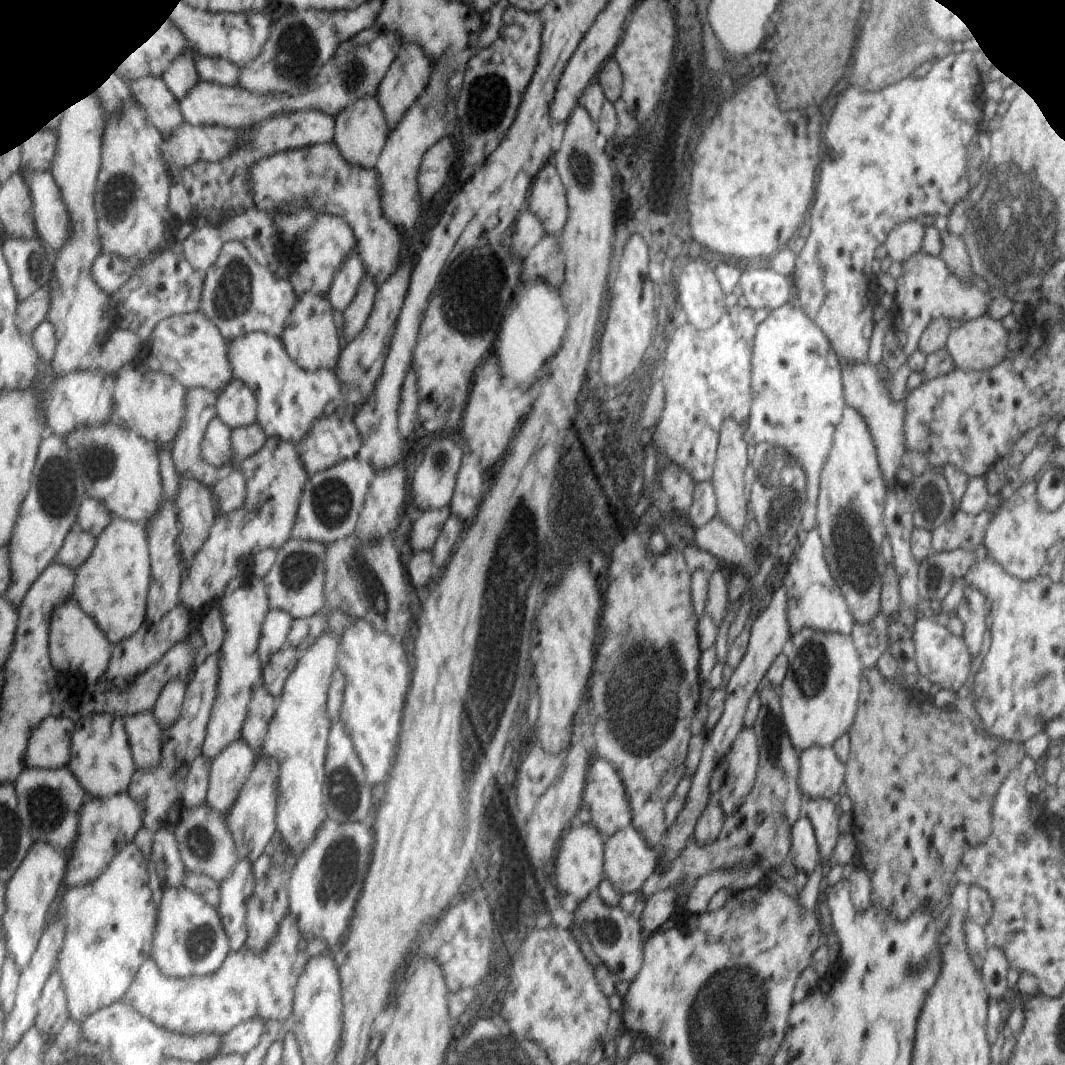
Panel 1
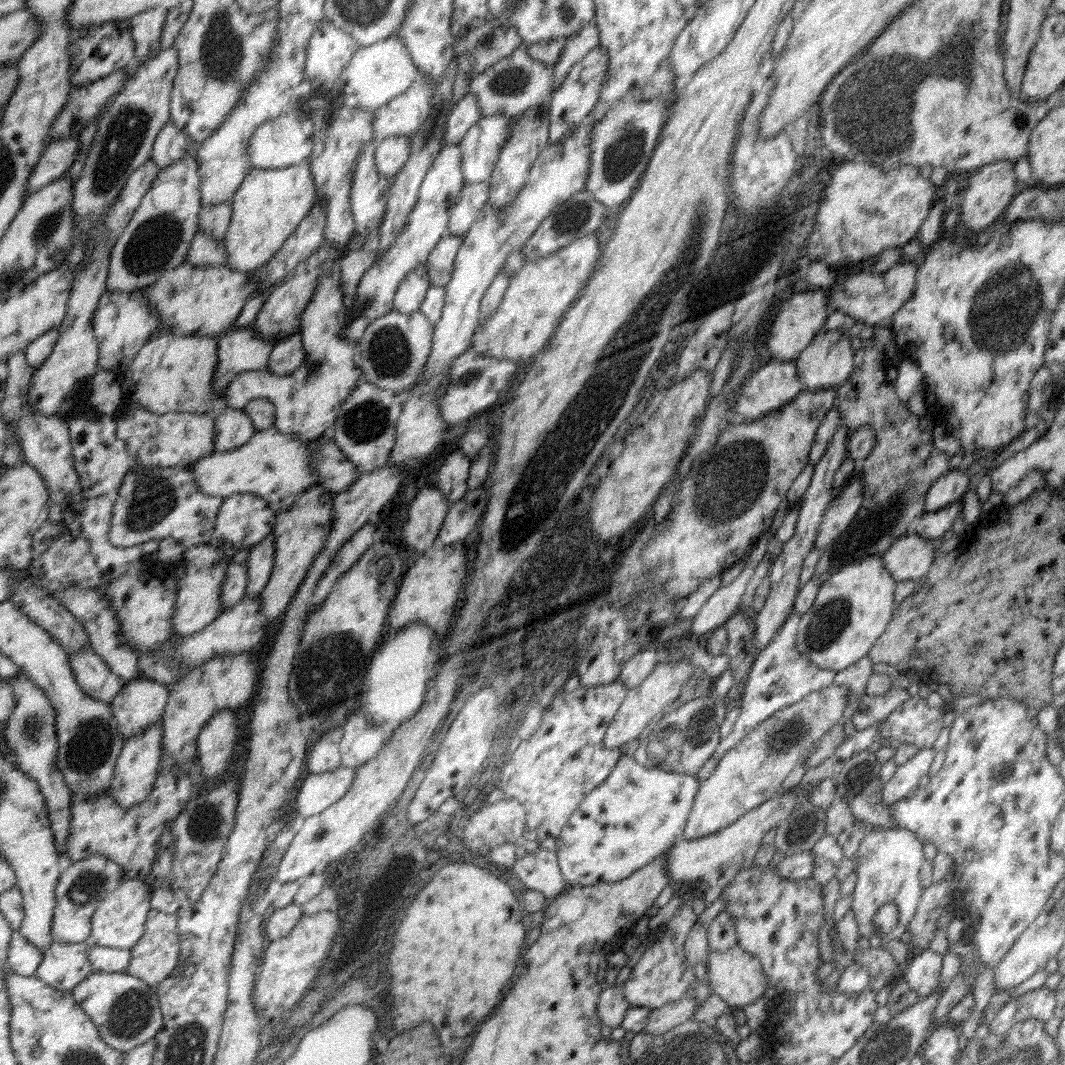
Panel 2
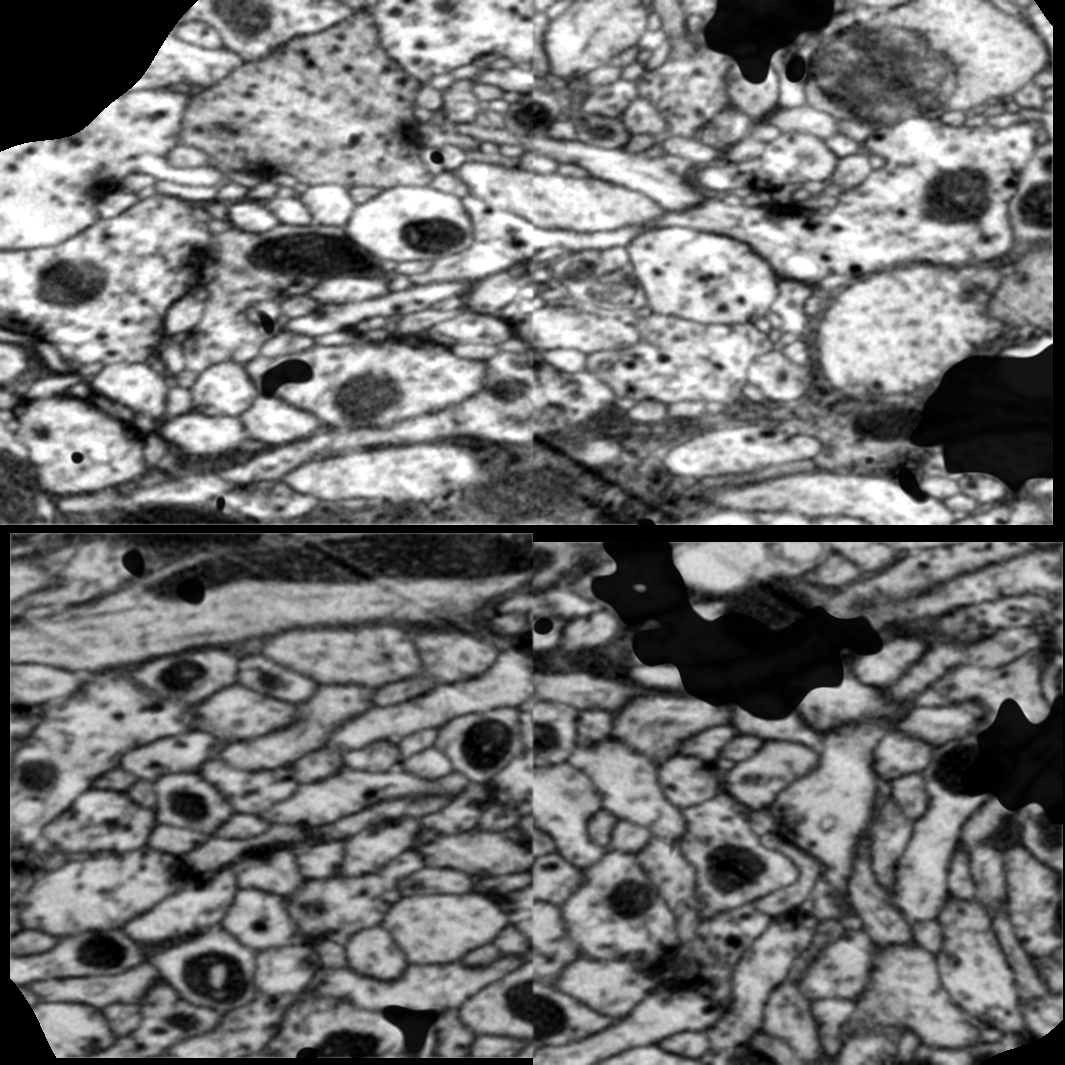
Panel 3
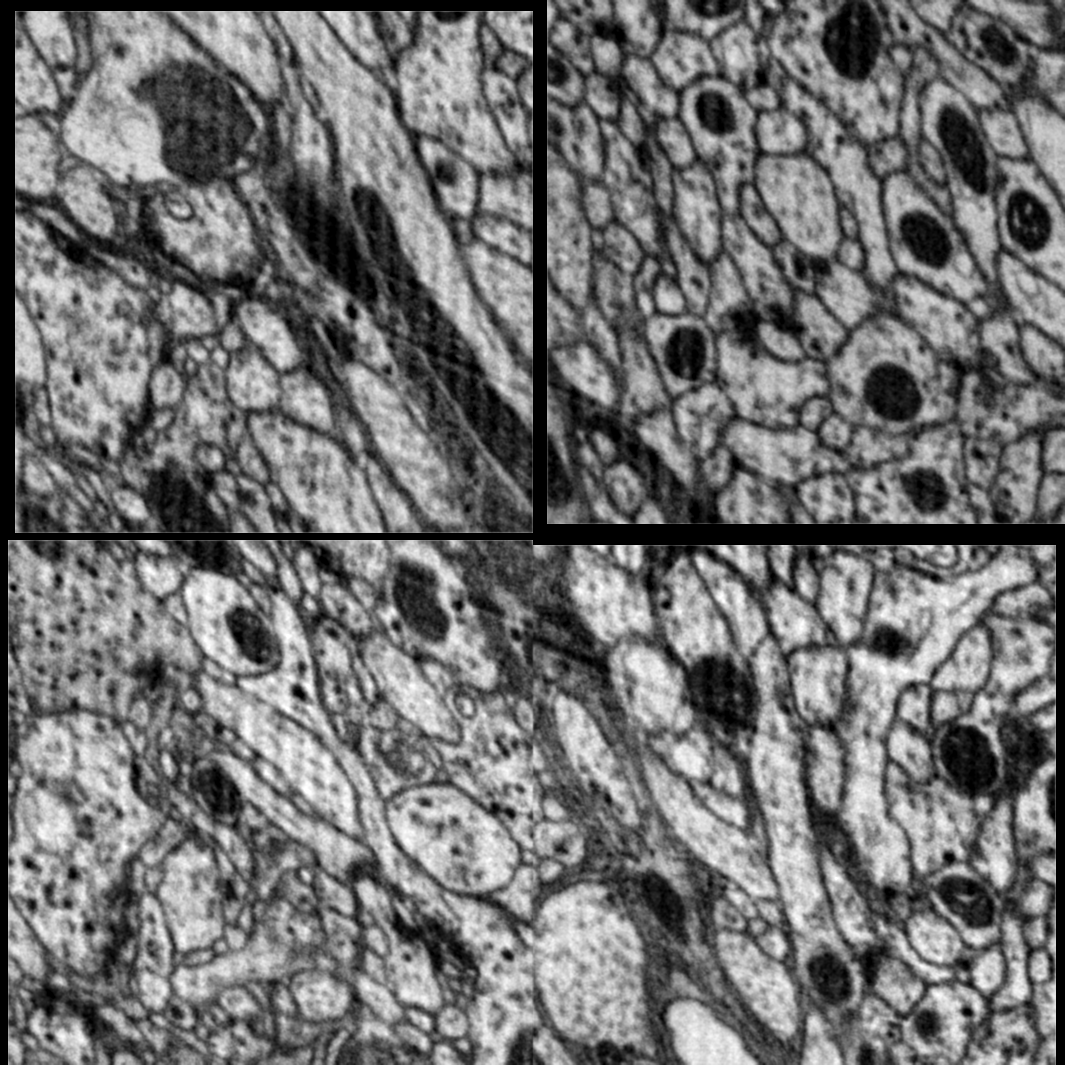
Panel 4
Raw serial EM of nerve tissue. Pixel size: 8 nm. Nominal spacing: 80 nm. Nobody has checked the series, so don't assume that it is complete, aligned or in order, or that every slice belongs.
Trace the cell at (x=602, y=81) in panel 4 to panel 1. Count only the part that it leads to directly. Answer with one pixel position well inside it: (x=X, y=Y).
(x=196, y=794)

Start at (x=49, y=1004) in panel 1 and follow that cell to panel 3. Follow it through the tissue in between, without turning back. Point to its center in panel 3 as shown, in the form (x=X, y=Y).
(x=27, y=941)

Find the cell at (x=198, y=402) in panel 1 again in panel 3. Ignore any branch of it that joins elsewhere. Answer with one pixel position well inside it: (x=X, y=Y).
(x=552, y=878)

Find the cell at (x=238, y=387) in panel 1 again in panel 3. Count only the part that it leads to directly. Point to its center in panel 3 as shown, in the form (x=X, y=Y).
(x=627, y=835)

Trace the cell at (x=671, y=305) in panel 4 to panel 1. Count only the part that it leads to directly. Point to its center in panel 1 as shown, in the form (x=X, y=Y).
(x=276, y=629)

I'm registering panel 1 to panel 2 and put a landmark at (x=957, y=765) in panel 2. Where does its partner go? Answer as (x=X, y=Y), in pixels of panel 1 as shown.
(x=1001, y=650)

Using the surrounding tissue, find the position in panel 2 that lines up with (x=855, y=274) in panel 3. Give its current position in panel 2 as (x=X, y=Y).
(x=532, y=950)

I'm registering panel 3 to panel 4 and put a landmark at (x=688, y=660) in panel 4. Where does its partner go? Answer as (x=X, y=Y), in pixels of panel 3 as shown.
(x=722, y=605)

